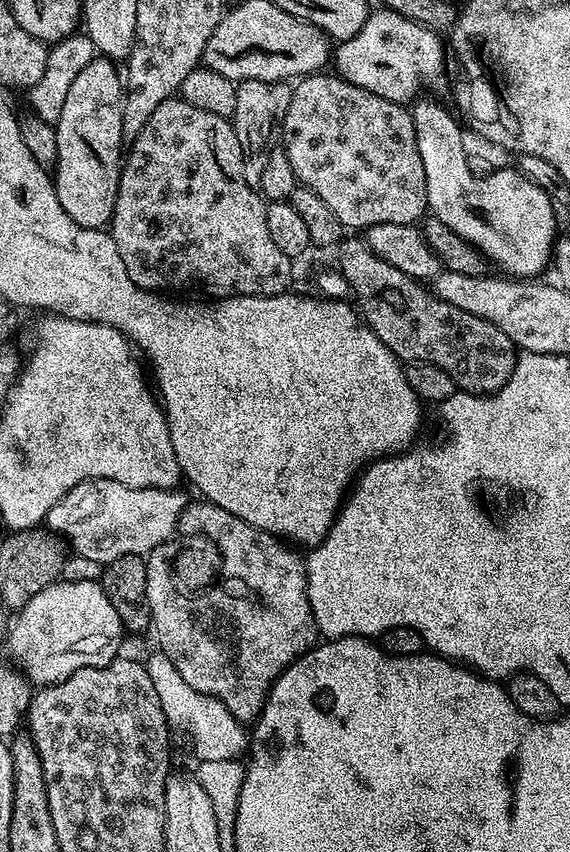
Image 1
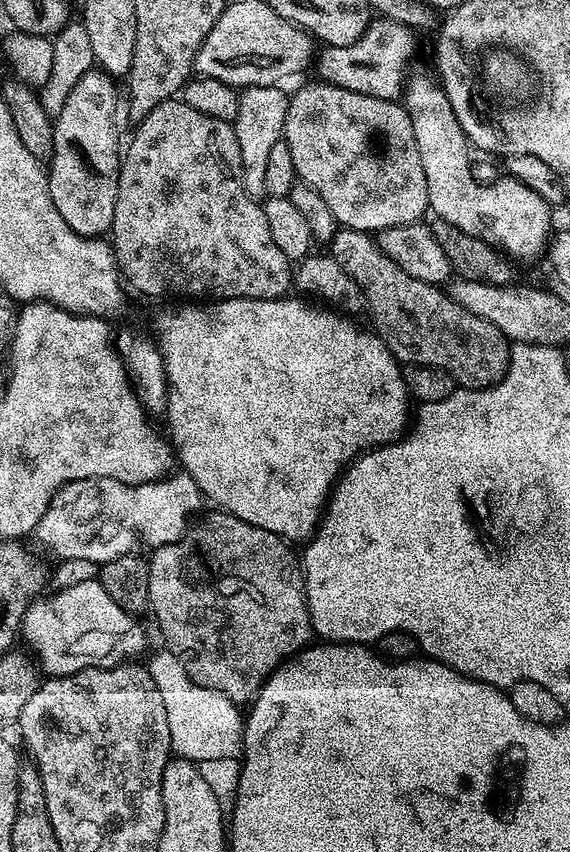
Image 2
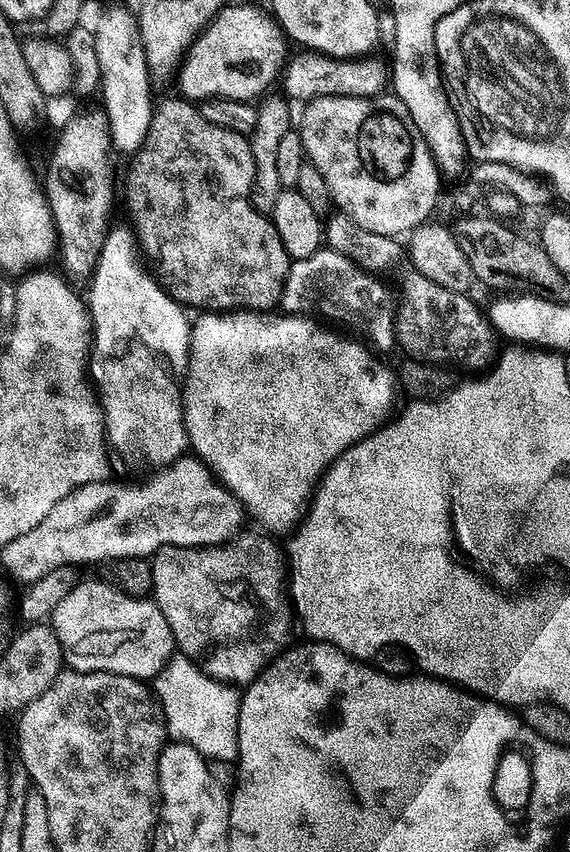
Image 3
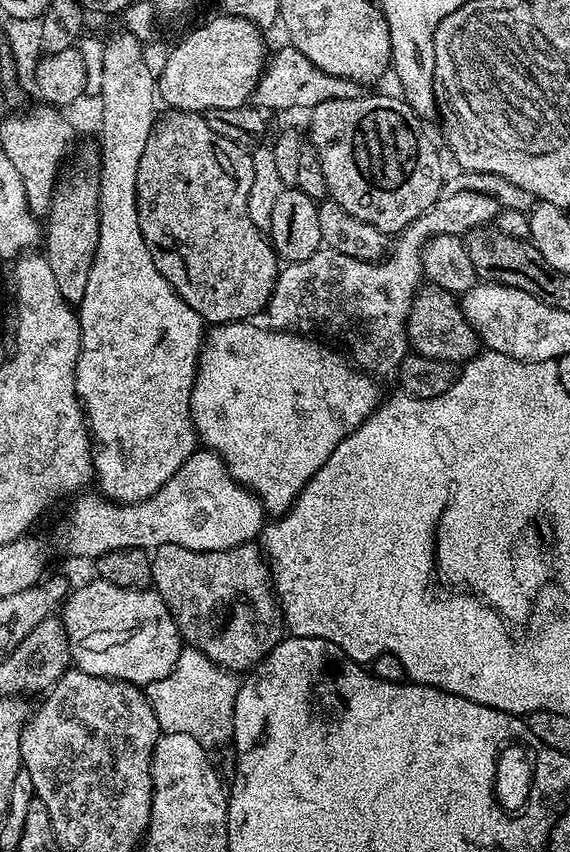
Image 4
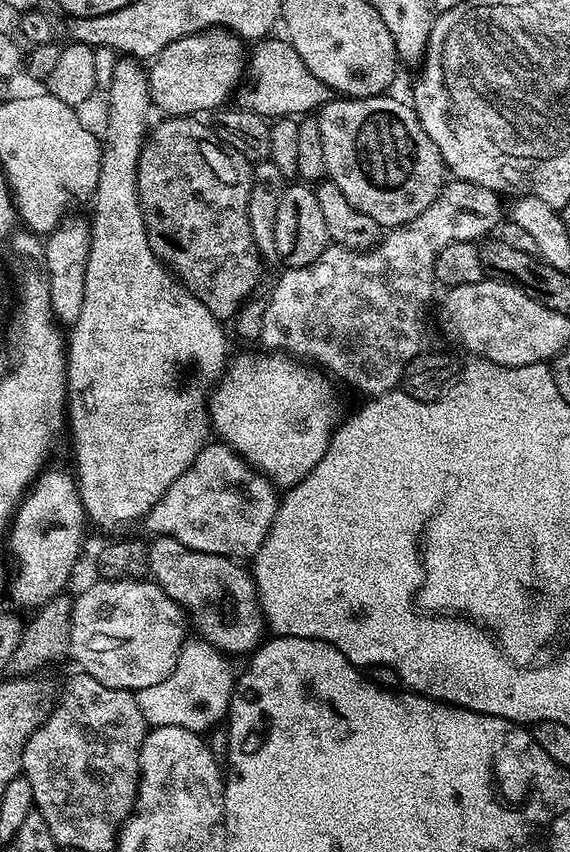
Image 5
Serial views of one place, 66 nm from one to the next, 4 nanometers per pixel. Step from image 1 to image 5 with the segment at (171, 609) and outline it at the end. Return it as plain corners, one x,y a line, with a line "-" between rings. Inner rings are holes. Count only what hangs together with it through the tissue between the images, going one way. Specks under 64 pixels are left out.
157,536
148,544
148,570
151,579
164,593
184,609
187,619
196,627
195,635
210,647
227,654
229,657
251,654
260,647
266,636
264,616
260,612
260,602
256,599
256,583
252,580
251,571
244,568
231,556
206,554
190,550
169,536

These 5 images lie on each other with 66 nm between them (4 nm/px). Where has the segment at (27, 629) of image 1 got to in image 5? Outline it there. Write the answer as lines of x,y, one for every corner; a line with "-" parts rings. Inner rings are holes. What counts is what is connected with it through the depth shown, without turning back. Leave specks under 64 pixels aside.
97,579
97,584
92,584
79,597
78,595
72,601
72,621
70,622
70,656
73,656
78,663
81,664
83,671
89,676
98,678
98,682
102,682
111,688
127,688
129,690
137,690
146,686
157,685
164,678
170,677
171,671
174,670
179,652
186,643
186,635
184,636
184,624
186,628
186,613
179,604
175,604
160,587
151,579
143,580
106,580

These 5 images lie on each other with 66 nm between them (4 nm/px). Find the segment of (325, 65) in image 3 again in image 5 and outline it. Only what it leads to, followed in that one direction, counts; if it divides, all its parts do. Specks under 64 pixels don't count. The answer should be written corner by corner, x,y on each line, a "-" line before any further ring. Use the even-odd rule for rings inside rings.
265,38
253,47
256,48
253,52
251,49
242,83
234,93
235,107
249,108
251,112
265,118
300,118
323,108
333,99
332,89
326,86
326,82
310,74
306,62
298,58
298,50
294,50
294,46
287,39
272,39

